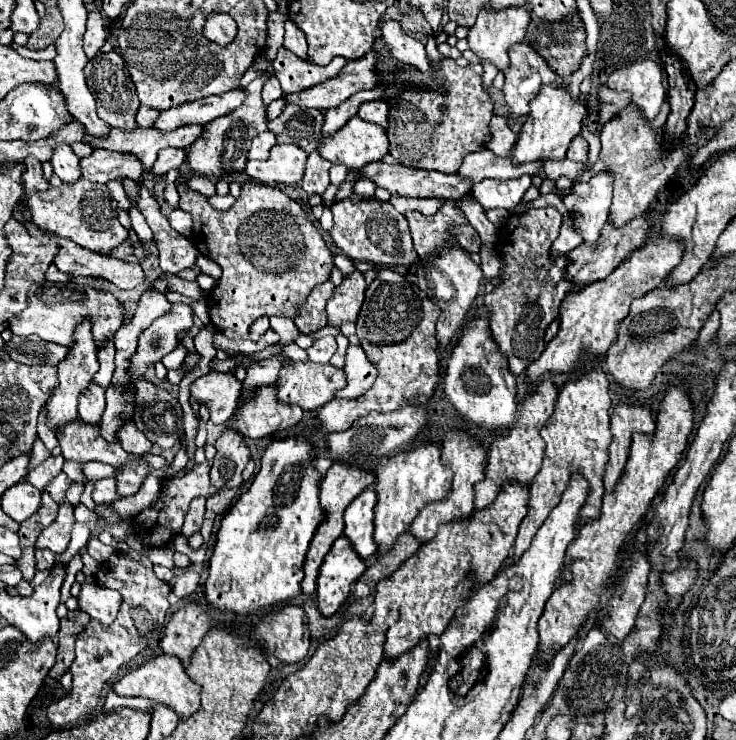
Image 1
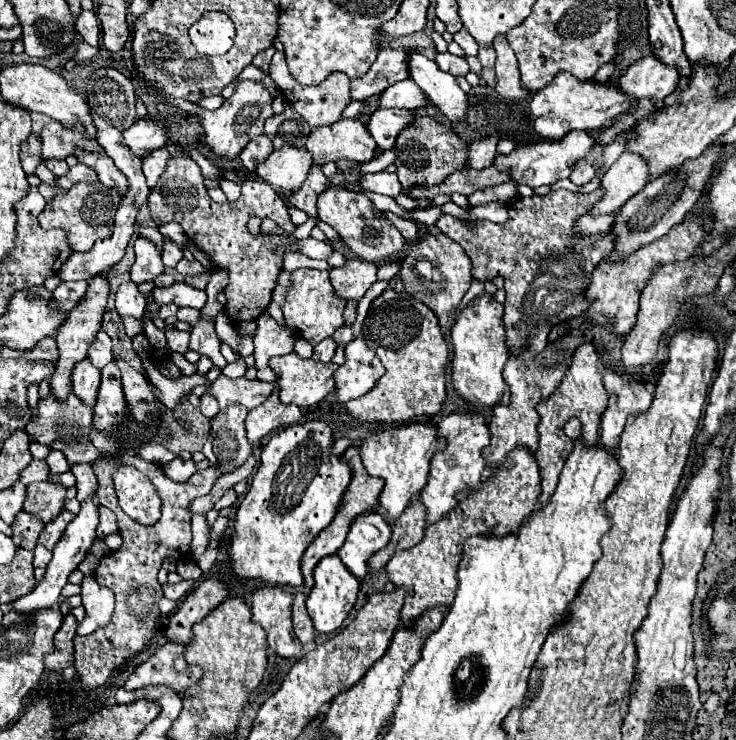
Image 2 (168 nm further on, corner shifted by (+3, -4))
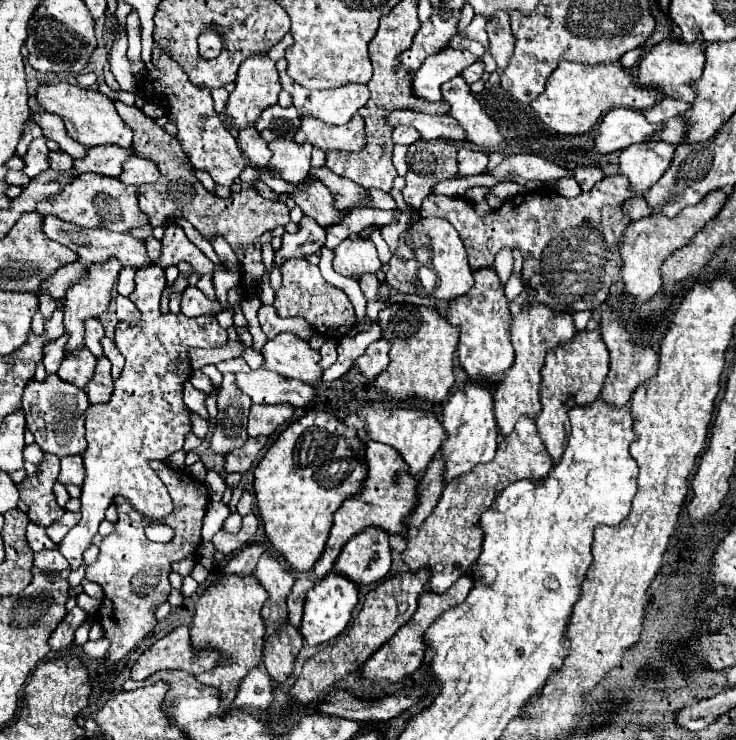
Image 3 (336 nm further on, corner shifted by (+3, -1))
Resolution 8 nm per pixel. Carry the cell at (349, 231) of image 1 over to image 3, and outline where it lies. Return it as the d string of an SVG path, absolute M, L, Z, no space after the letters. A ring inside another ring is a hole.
M311 179L307 187L299 187L287 195L297 203L297 207L301 207L303 215L313 217L321 227L329 227L329 223L339 223L343 219L341 211L333 205L333 195L317 179Z

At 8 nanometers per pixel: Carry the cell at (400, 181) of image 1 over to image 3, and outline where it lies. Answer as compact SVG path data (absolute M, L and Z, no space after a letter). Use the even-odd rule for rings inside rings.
M507 155L507 159L503 159L503 163L497 165L491 175L495 175L497 179L523 177L525 181L557 181L563 177L573 177L573 171L563 165L551 163L539 155Z

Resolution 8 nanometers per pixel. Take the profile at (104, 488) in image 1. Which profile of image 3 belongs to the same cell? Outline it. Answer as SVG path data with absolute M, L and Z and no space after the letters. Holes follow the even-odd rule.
M75 455L75 457L63 457L61 459L61 471L57 481L63 485L83 485L85 479L85 469L83 469L83 457Z

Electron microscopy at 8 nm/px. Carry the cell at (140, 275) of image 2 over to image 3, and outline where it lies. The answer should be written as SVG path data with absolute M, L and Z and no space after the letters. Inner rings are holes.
M149 265L137 271L135 275L135 291L129 295L129 299L137 305L139 313L141 313L141 323L137 325L129 325L129 323L119 323L115 327L115 347L119 349L119 353L125 357L125 367L121 371L121 377L115 379L113 383L113 395L109 401L99 403L99 405L89 405L87 413L85 413L85 427L87 427L87 449L83 453L83 461L85 461L85 483L83 483L83 491L81 491L81 521L63 537L63 541L59 543L59 551L63 557L67 557L71 569L77 569L83 561L83 553L85 549L91 545L93 535L99 529L99 523L105 519L105 509L113 503L113 497L123 495L127 499L131 499L133 507L159 521L165 519L173 505L171 505L171 497L163 485L163 481L155 475L155 471L151 469L151 461L165 461L171 453L183 449L185 437L191 431L191 411L189 407L183 403L183 385L185 381L191 377L191 363L189 363L189 349L191 347L223 347L227 343L227 329L223 329L219 325L216 317L201 316L187 317L183 314L167 315L161 313L161 293L165 289L165 271L157 265Z

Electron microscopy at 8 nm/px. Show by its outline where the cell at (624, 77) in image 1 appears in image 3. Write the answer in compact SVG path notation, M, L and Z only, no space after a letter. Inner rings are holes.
M703 37L695 41L695 45L687 45L681 39L665 39L657 43L647 55L641 57L639 61L639 83L645 87L655 87L663 91L665 95L675 95L675 99L681 101L695 101L695 91L691 89L691 83L697 81L703 73L705 65L705 53L703 53Z

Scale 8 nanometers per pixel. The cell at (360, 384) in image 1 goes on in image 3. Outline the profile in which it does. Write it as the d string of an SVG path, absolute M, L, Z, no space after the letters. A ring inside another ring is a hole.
M379 339L367 347L367 351L355 361L355 365L367 379L375 379L389 365L389 349L391 343L387 339Z

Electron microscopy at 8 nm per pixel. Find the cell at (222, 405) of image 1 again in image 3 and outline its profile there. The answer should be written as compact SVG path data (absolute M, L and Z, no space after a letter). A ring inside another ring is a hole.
M267 369L237 373L237 385L243 393L247 393L253 399L253 403L267 405L289 403L293 407L305 407L317 395L313 385L279 377L279 373L271 373Z

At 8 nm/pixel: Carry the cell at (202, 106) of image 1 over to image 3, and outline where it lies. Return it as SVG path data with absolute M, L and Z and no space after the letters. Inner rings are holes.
M101 145L87 149L83 159L75 159L71 167L71 177L83 175L87 171L95 171L99 175L107 177L119 177L123 161L127 161L133 155L133 149L123 149L119 145Z

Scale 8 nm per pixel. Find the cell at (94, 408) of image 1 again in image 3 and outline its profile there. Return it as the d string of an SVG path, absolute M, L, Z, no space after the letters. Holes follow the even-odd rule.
M83 347L83 349L77 349L75 353L65 355L57 375L67 383L85 389L93 377L95 363L97 363L97 359L91 355L91 351L87 347Z

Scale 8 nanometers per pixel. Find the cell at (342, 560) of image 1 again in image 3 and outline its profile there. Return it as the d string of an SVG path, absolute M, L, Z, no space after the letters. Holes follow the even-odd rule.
M331 571L323 581L319 581L313 589L307 591L303 621L301 621L301 629L299 629L303 639L309 645L319 645L319 643L327 643L329 639L337 637L347 627L355 605L357 605L357 585Z

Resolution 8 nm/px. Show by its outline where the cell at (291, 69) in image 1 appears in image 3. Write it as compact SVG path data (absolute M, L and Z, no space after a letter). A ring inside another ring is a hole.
M277 61L281 85L291 93L293 105L301 115L313 115L331 125L345 125L369 101L367 85L345 85L339 89L309 91L287 75L287 61Z

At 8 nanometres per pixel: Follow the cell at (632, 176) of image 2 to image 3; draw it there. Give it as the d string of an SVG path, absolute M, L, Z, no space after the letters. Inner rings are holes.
M651 141L631 145L621 151L621 173L629 177L631 193L645 193L669 169L675 145L665 141Z

